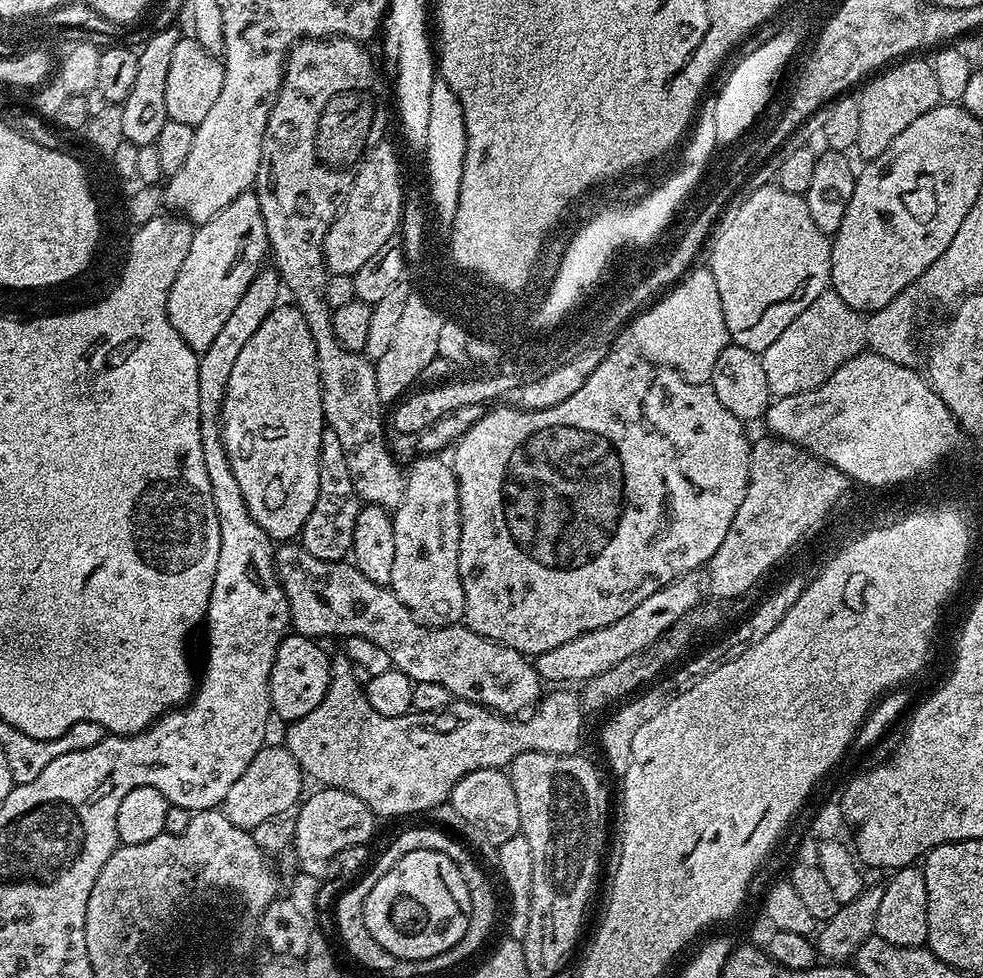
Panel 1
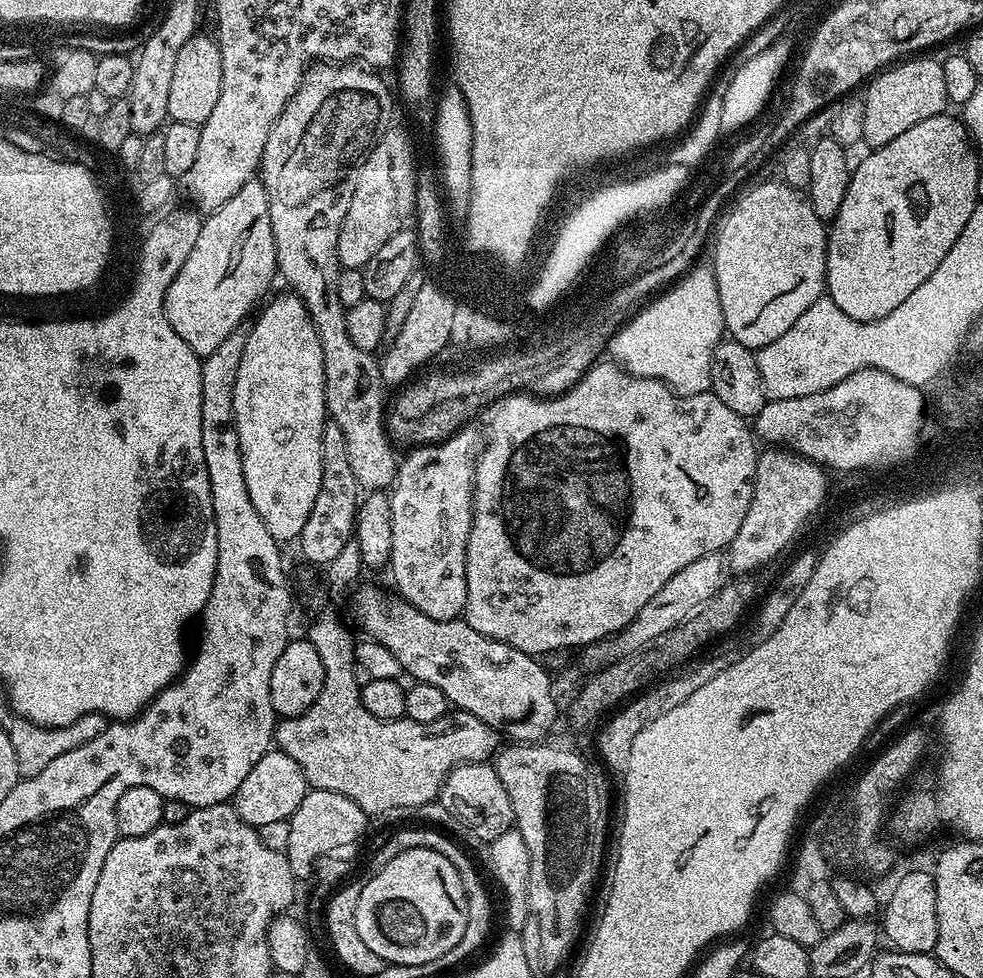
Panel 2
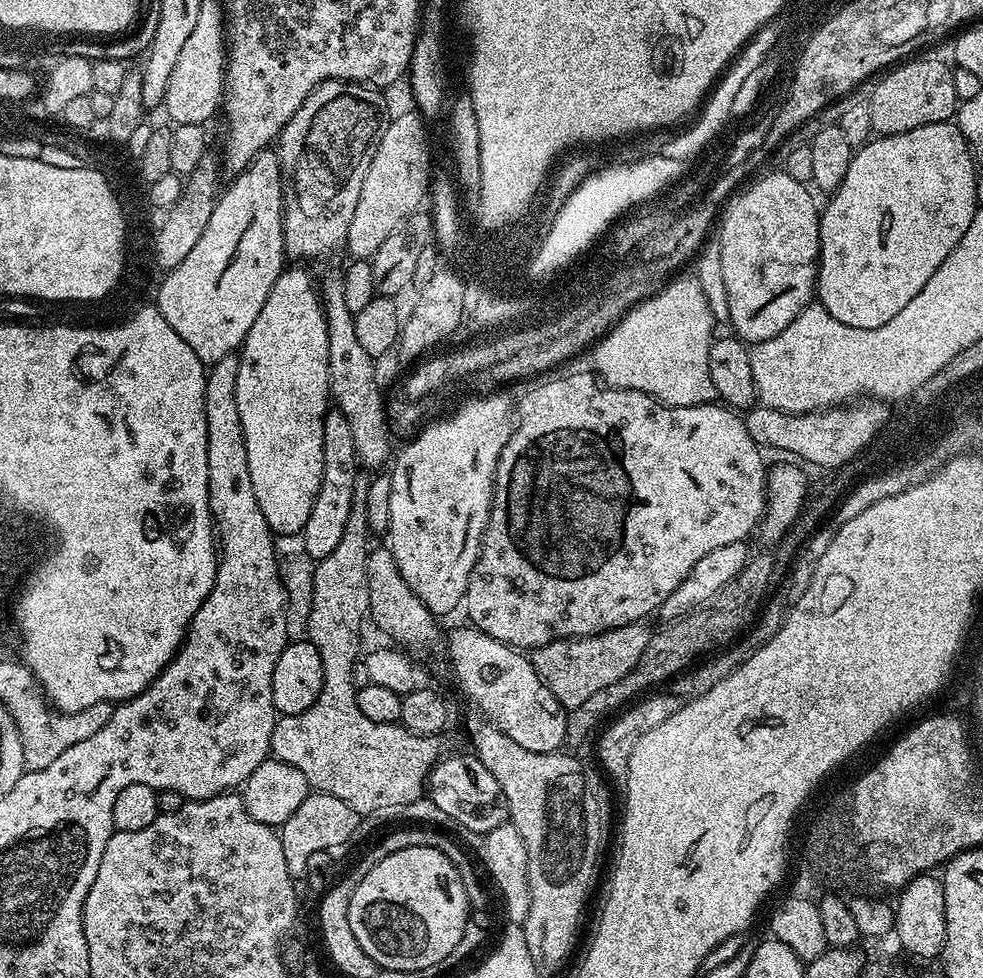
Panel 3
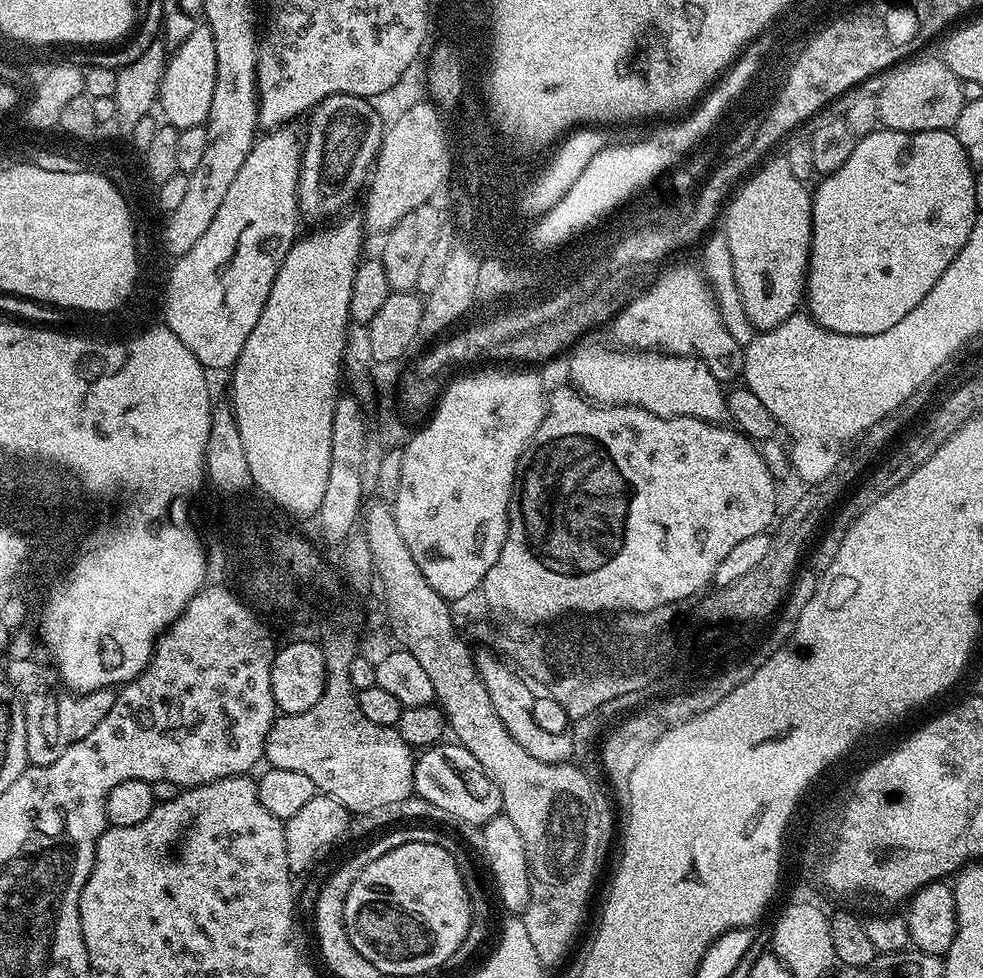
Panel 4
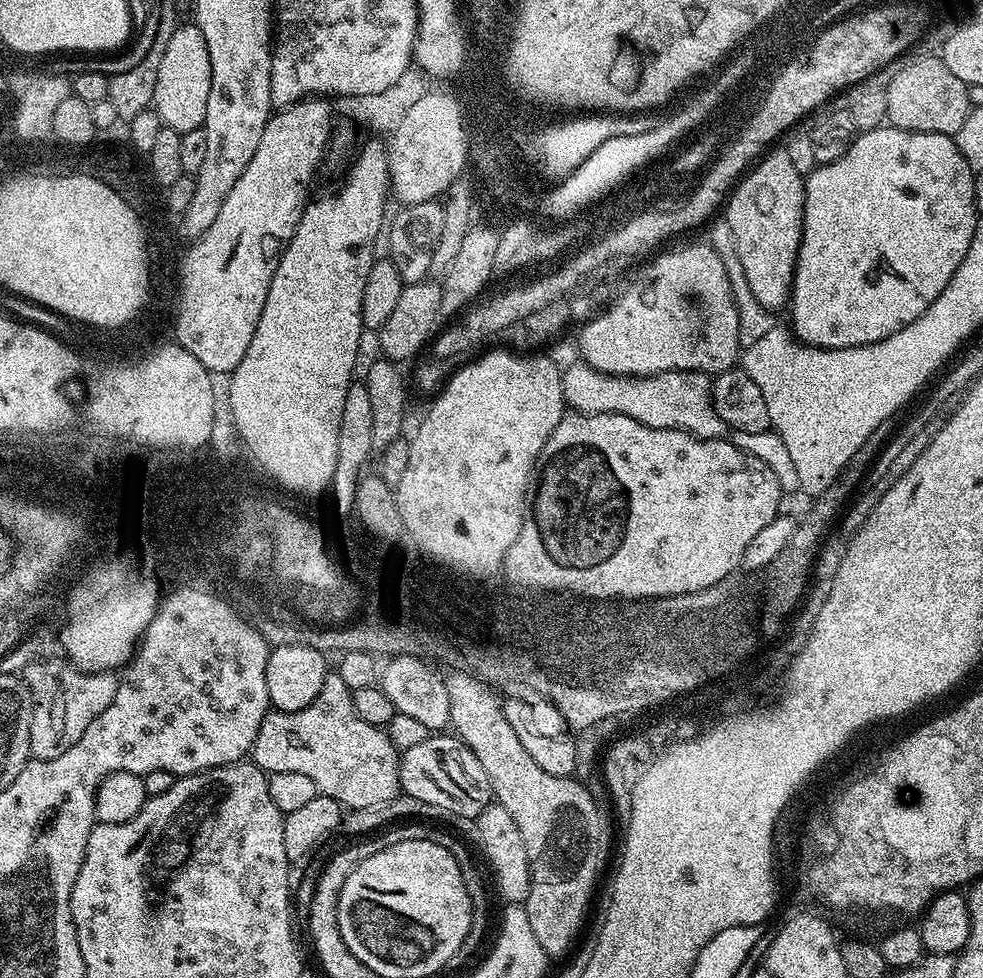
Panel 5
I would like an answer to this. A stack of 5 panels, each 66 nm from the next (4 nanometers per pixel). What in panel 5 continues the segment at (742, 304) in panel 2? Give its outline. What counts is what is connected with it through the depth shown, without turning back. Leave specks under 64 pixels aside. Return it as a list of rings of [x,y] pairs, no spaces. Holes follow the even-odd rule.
[[[786,150],[776,151],[769,151],[744,176],[732,189],[726,201],[726,209],[728,208],[726,219],[730,230],[734,230],[736,253],[742,262],[742,271],[746,273],[746,282],[750,282],[754,298],[769,310],[777,310],[776,308],[782,307],[783,304],[785,307],[789,303],[804,225],[805,177],[798,170],[794,170],[794,162],[790,162],[790,154]]]

